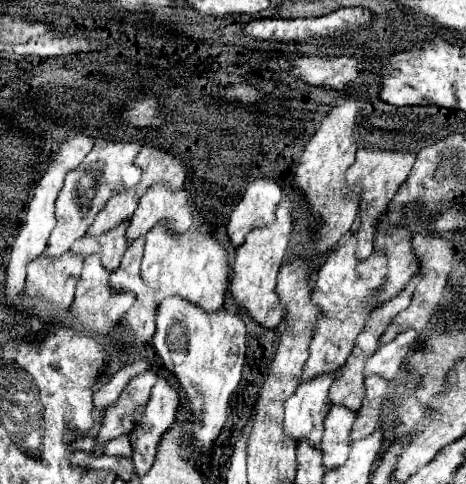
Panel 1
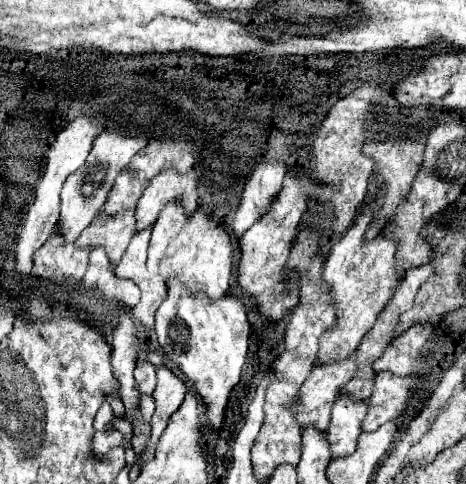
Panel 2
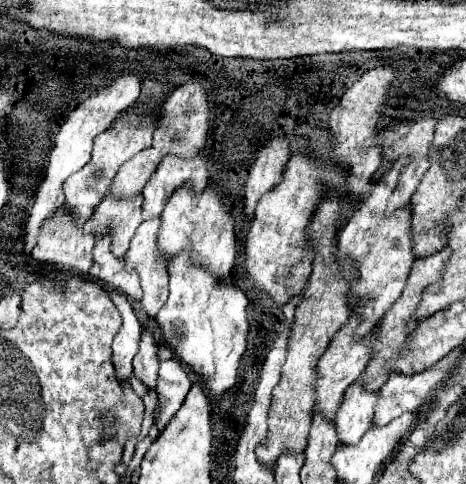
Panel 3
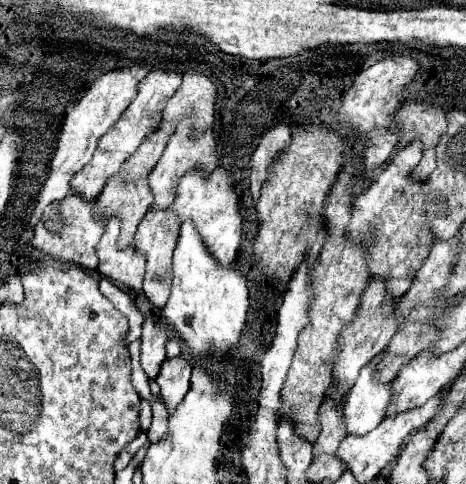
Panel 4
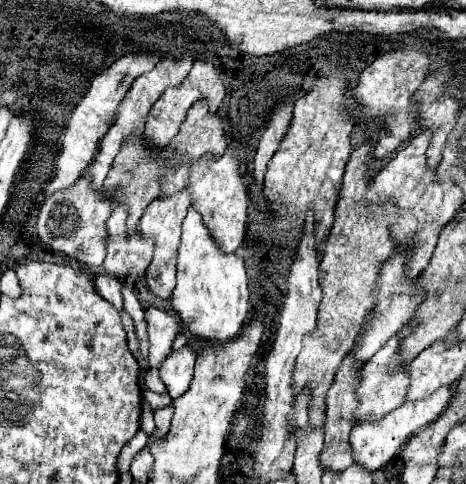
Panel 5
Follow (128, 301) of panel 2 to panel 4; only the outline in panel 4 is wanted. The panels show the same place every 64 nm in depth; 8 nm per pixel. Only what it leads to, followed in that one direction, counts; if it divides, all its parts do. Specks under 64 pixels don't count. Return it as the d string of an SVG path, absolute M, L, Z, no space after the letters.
M112 216L108 218L104 236L100 240L100 264L98 272L132 292L142 292L142 278L144 278L144 254L134 248L134 244L120 248L118 246L120 236L120 218Z

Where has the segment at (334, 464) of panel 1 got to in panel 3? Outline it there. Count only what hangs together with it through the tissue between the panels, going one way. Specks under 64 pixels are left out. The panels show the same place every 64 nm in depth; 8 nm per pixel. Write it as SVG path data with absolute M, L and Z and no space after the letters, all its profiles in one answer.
M364 374L346 390L344 402L336 412L336 428L340 444L356 444L374 426L378 392L366 390L362 378Z

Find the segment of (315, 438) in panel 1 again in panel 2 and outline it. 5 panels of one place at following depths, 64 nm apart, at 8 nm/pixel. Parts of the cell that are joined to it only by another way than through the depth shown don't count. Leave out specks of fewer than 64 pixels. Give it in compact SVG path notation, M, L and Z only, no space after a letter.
M356 352L334 364L316 364L298 394L296 418L300 424L326 430L332 418L332 406L340 390L356 376Z

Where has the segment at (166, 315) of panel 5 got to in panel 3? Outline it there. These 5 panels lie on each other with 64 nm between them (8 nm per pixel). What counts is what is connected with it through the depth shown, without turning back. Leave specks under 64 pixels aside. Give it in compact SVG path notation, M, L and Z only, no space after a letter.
M146 328L142 332L142 340L140 340L140 350L134 358L134 374L148 386L154 388L156 386L156 376L158 376L158 340L156 336Z

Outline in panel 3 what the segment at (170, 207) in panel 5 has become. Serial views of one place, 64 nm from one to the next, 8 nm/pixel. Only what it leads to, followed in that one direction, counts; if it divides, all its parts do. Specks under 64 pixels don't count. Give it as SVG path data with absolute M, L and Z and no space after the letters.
M160 216L142 222L126 252L128 268L136 268L140 272L144 290L142 310L148 314L148 318L154 318L168 298L168 262L166 256L158 252L156 242L160 222Z

